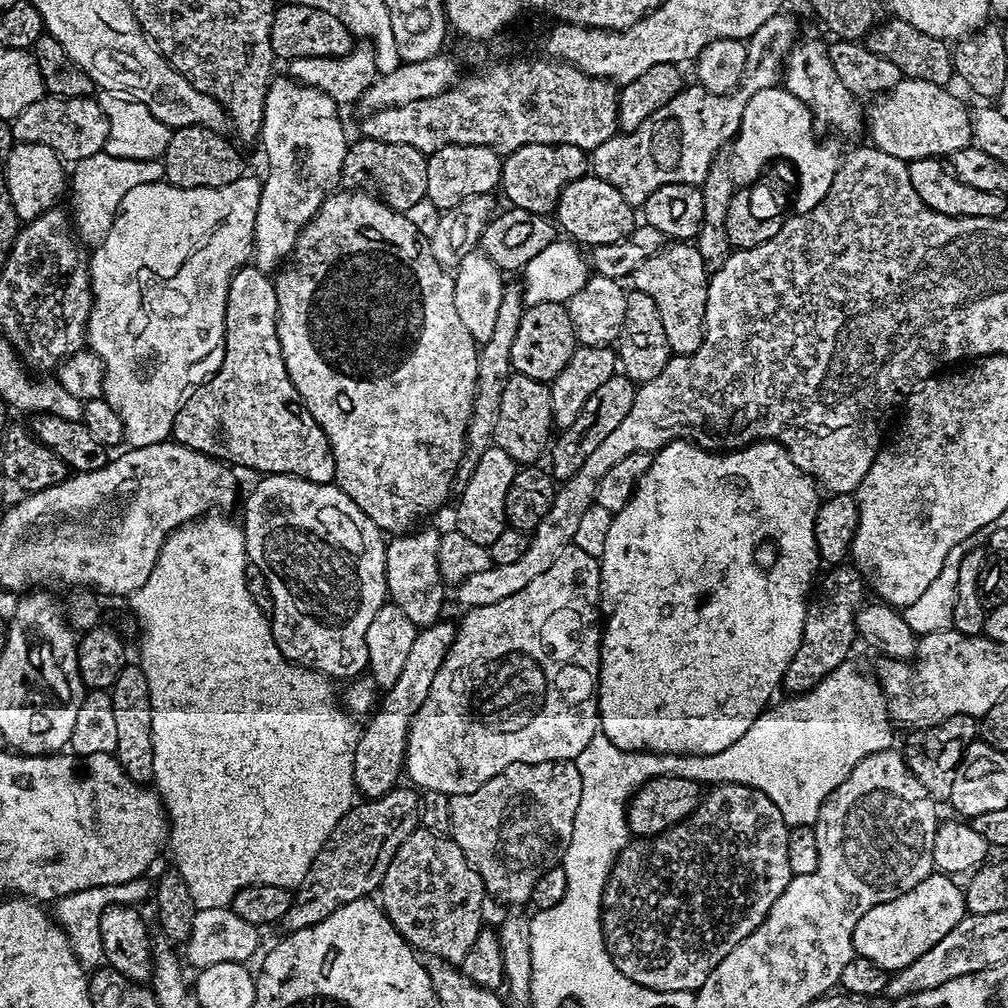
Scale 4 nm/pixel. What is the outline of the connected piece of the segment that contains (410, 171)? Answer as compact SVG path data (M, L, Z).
M363 138L357 141L357 144L349 143L348 153L342 162L340 184L345 189L369 193L383 200L395 212L402 213L407 213L408 208L414 207L419 200L425 199L428 165L425 153L405 144L374 142Z

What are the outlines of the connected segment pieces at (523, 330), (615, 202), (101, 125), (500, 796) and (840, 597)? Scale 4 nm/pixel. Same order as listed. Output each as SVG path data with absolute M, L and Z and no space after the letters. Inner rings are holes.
M542 302L527 305L518 322L518 332L514 334L513 345L510 346L512 372L517 376L551 382L562 370L562 366L570 362L577 347L578 341L564 304Z
M585 174L582 178L571 180L562 190L554 209L554 220L569 241L580 246L595 246L625 240L634 227L632 212L633 205L625 202L614 186L594 174Z
M45 95L12 117L12 139L22 144L50 146L64 162L75 162L103 152L108 138L108 118L103 107L94 101L86 96L63 100L61 96Z
M551 760L506 766L502 774L478 786L478 790L449 799L452 827L450 838L460 847L472 869L482 878L484 891L491 899L493 896L504 904L527 905L531 901L538 878L563 857L564 847L570 842L581 792L582 780L575 763L570 760Z
M836 566L829 572L832 573L824 584L824 593L809 603L802 626L802 642L798 650L794 650L794 658L790 658L790 666L786 666L784 671L782 688L786 690L785 693L808 692L818 682L822 682L822 678L829 676L849 659L852 640L857 639L856 613L862 604L860 599L864 596L864 588L866 592L865 577L852 566Z

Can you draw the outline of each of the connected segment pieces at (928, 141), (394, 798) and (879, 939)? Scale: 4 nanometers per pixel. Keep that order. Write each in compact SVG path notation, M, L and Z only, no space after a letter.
M907 78L901 79L901 82L894 90L887 93L883 98L877 99L876 104L871 109L870 107L866 112L866 132L867 135L872 135L871 143L878 150L882 150L886 154L890 154L894 158L903 160L905 162L910 160L930 160L933 158L951 158L954 154L954 150L962 150L963 148L969 147L972 144L972 117L970 115L969 109L964 109L964 104L955 96L954 93L948 92L949 90L943 84L935 84L934 82L922 82L921 80L909 80Z
M397 786L377 800L357 803L341 818L340 824L326 838L322 850L314 858L306 878L295 889L290 910L282 921L285 933L291 934L330 918L334 910L375 893L386 874L386 866L394 858L398 846L406 842L420 822L420 796L412 786Z
M933 871L914 890L906 890L906 894L874 906L874 910L866 910L858 918L858 926L854 926L852 941L856 955L865 956L885 973L895 974L941 942L966 915L964 888L952 880L955 879L951 875Z

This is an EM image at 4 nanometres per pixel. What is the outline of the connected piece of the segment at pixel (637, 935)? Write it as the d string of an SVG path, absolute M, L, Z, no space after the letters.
M713 784L701 795L698 806L685 820L680 820L674 827L666 829L657 836L629 839L621 852L616 853L611 868L607 869L608 880L604 883L604 893L600 898L600 929L604 932L604 944L608 953L612 955L614 966L626 974L626 978L638 978L642 970L672 970L672 986L690 986L690 992L695 993L697 988L710 978L714 966L742 942L766 918L770 906L786 890L792 880L790 861L786 859L786 842L788 841L789 825L784 823L782 814L766 794L754 790L750 786L741 784Z

